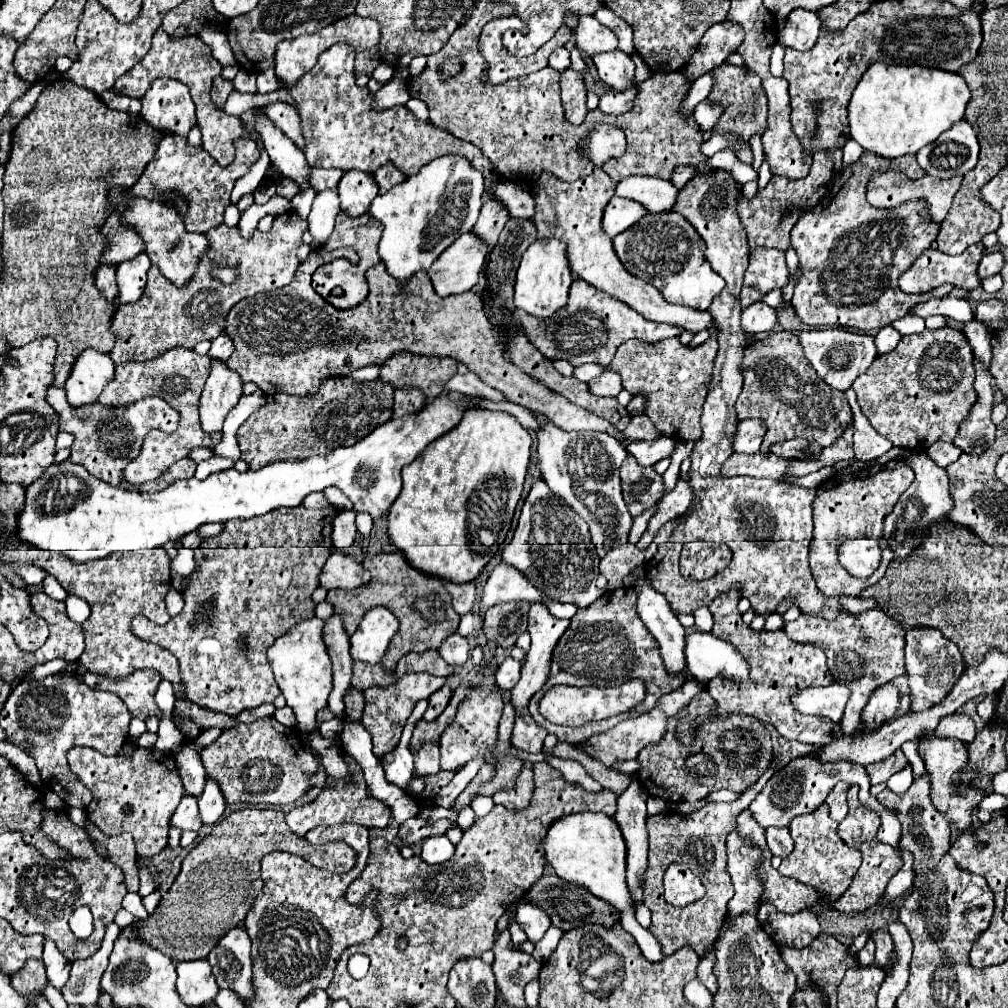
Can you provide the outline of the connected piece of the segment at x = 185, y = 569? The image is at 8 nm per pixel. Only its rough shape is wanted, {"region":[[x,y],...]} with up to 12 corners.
{"region":[[178,549],[171,560],[173,576],[187,576],[197,568],[193,562],[193,550]]}

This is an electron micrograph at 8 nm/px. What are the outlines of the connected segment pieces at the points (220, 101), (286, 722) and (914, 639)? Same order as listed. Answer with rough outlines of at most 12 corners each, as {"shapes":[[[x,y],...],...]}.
{"shapes":[[[221,76],[213,80],[211,100],[223,108],[233,92],[229,80]],[[289,706],[275,710],[283,726],[297,726],[295,714]],[[907,630],[911,710],[939,704],[965,664],[955,642]]]}

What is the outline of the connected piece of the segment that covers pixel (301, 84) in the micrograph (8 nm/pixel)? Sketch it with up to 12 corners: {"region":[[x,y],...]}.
{"region":[[335,44],[287,86],[311,168],[413,176],[465,156],[491,192],[501,174],[477,146],[377,110]]}

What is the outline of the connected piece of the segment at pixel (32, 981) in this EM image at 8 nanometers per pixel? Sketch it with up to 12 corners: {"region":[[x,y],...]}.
{"region":[[29,960],[11,986],[31,1002],[49,984],[45,964]]}

